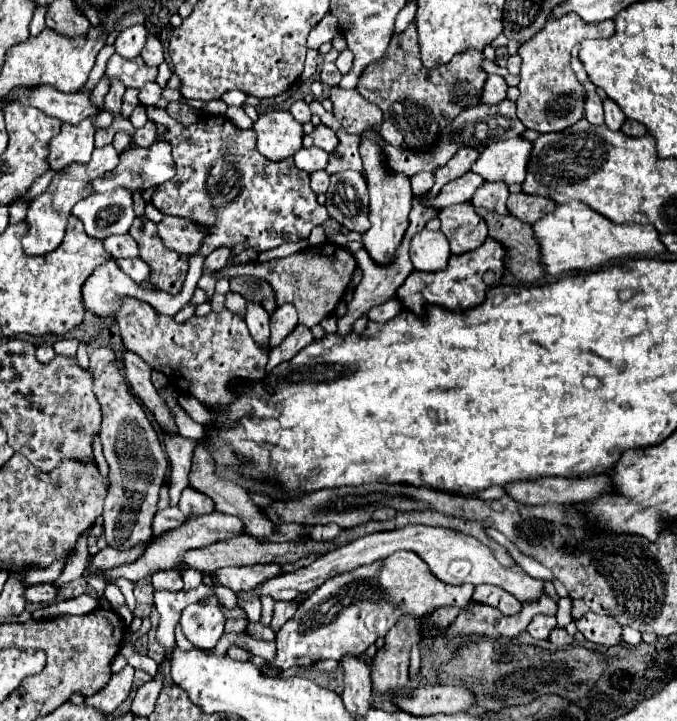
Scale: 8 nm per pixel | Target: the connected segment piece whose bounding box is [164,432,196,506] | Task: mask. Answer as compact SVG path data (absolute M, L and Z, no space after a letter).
M164 432L164 446L170 458L170 506L174 506L178 504L182 490L190 486L188 474L192 468L192 452L196 442L180 434L170 436Z

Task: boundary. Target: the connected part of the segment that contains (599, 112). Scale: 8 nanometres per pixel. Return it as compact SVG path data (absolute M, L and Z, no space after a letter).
M588 76L584 80L584 86L588 90L588 100L586 100L586 120L592 122L594 126L602 126L604 124L604 110L602 110L602 98L594 92L592 82L588 82Z

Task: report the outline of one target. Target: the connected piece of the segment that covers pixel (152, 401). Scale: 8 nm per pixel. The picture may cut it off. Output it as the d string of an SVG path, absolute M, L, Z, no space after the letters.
M124 350L124 354L122 354L122 366L124 366L126 380L130 382L134 394L144 402L144 406L148 410L152 410L156 422L166 432L176 432L176 424L174 424L174 418L172 418L170 410L166 408L166 404L162 402L162 398L158 396L156 388L150 382L152 368L140 356L136 356L132 350Z

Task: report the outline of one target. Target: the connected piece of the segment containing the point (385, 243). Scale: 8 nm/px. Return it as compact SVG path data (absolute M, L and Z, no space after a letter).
M374 128L362 132L360 156L364 160L364 178L370 192L370 222L372 222L372 228L364 234L362 244L378 264L388 264L408 228L408 214L412 208L414 194L410 190L410 180L404 174L392 172L388 168L388 160L380 142L382 138Z

